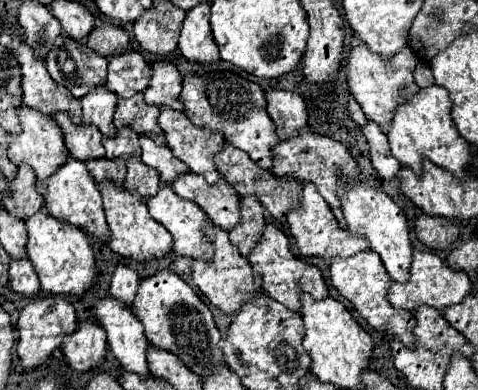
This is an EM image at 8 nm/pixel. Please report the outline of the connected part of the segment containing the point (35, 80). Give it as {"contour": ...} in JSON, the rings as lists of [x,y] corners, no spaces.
{"contour":[[[22,32],[16,34],[20,38],[20,46],[16,48],[16,60],[22,70],[22,102],[26,106],[34,106],[50,116],[54,116],[58,110],[70,112],[70,118],[80,124],[82,122],[82,108],[78,98],[70,94],[64,86],[52,80],[52,76],[46,70],[44,58],[38,58],[34,54],[34,48],[26,44],[26,38]]]}

